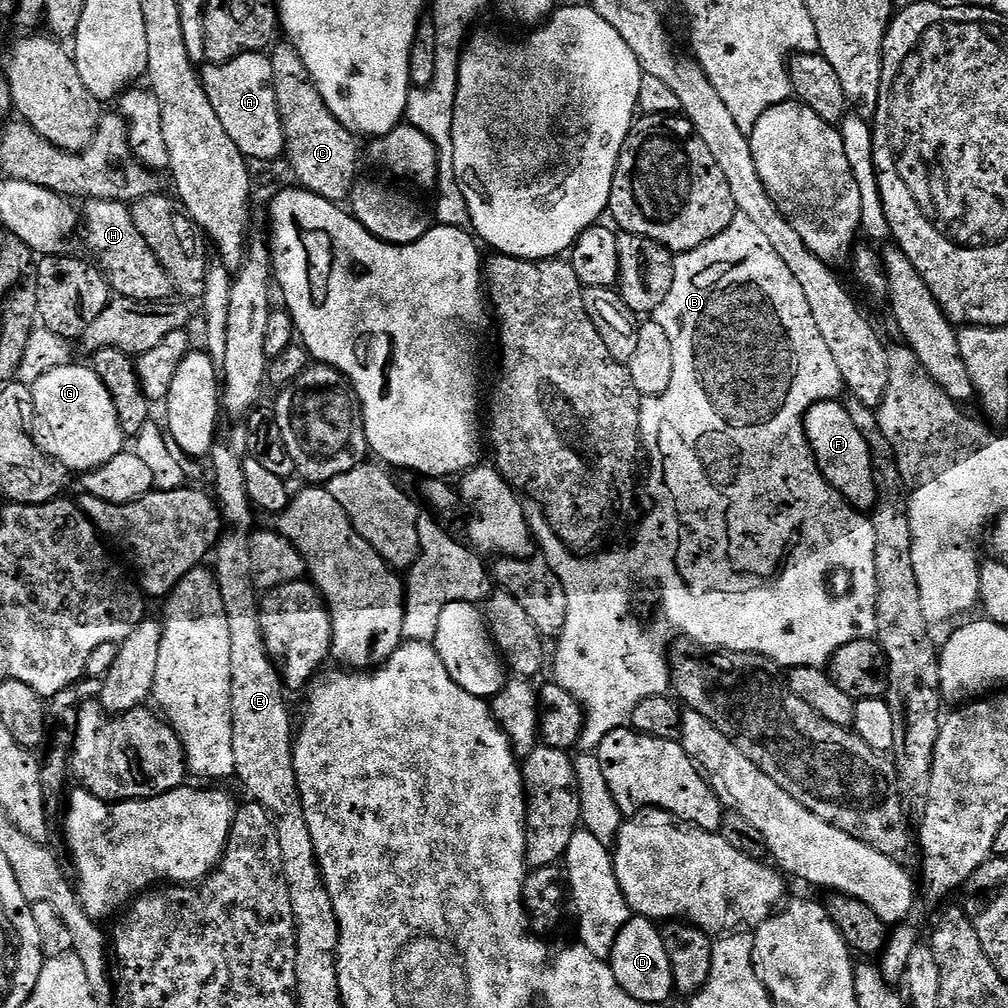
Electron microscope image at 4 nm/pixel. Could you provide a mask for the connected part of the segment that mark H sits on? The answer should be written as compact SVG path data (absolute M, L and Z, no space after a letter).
M88 200L86 210L82 212L84 217L84 228L86 224L86 240L88 248L97 256L99 267L103 269L108 277L108 283L111 291L116 296L125 296L131 300L138 302L154 302L155 304L163 304L171 301L172 284L174 278L162 266L162 262L158 262L158 258L154 254L154 250L150 250L150 246L146 246L146 238L138 231L138 226L135 225L131 209L116 200Z

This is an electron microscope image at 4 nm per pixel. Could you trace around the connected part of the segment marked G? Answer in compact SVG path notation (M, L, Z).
M73 362L50 370L31 386L31 390L31 407L36 407L48 431L47 447L69 473L92 472L125 451L126 437L120 423L120 411L116 409L116 401L109 394L108 387L91 366L84 365L83 368L79 362Z

